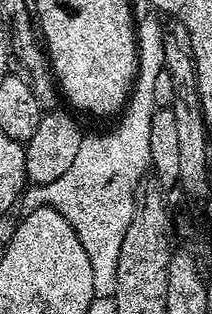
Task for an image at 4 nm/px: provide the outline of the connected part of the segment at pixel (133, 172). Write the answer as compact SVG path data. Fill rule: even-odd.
M138 21L137 51L139 66L135 87L131 89L130 97L118 117L119 125L100 136L84 135L81 150L77 150L69 170L65 170L57 182L28 187L21 196L24 209L52 208L65 218L65 222L69 222L69 226L73 226L77 238L81 238L81 246L85 246L85 254L89 254L89 266L93 266L96 296L115 295L121 242L125 242L125 232L133 219L135 194L151 167L149 130L153 130L151 119L156 110L153 86L165 62L165 31L157 21Z

